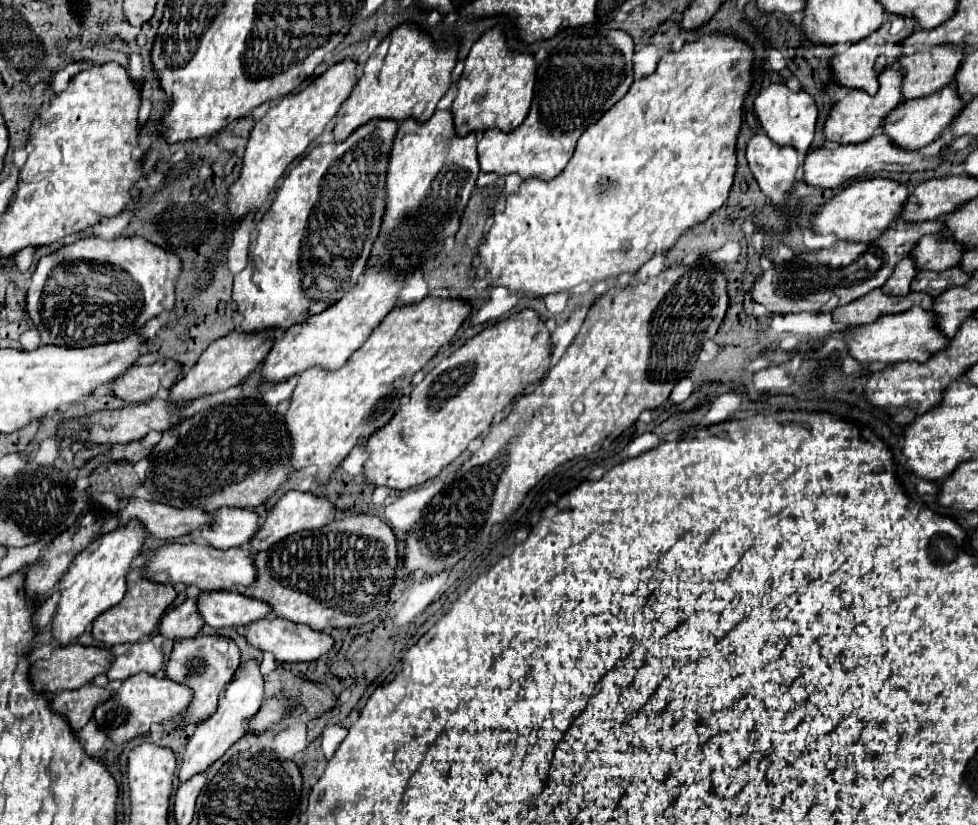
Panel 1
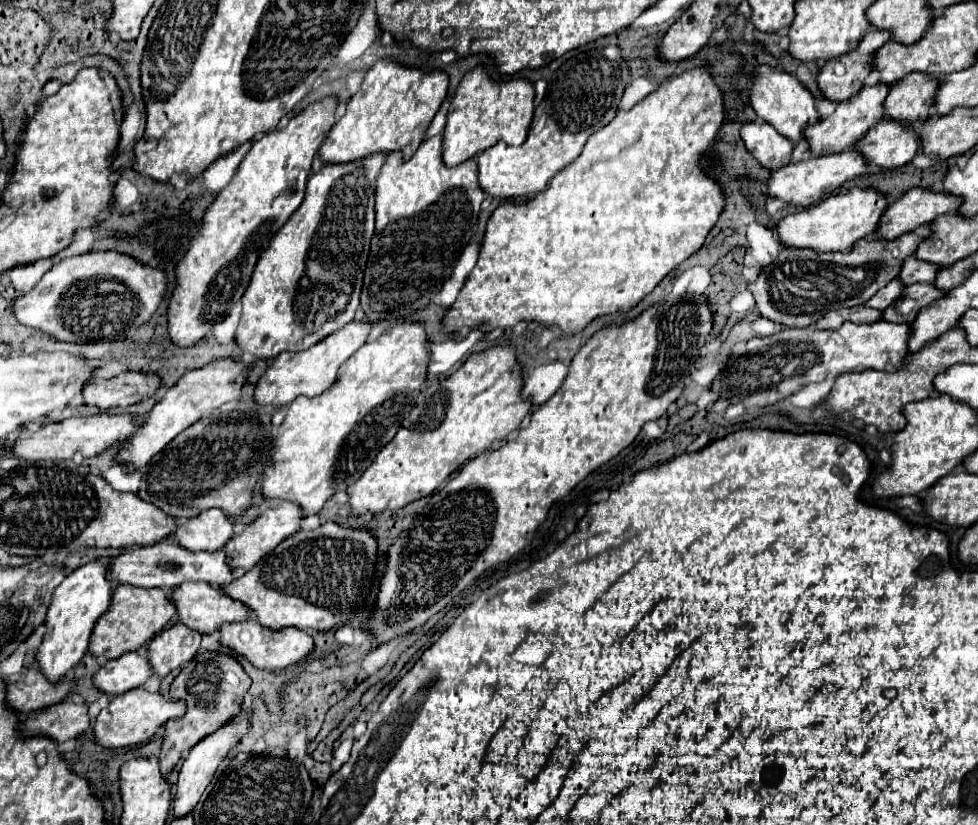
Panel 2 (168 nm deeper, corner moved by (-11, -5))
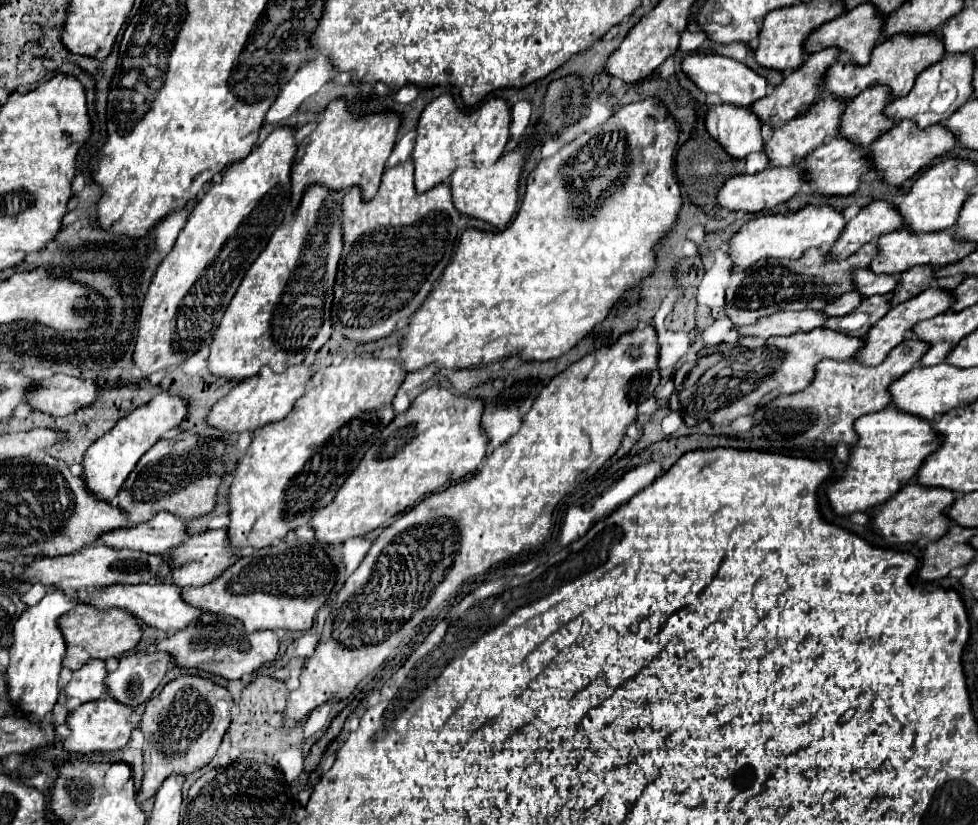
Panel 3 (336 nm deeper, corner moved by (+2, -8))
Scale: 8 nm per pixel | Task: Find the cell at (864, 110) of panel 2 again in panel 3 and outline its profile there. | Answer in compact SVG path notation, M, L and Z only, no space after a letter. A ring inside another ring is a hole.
M822 96L818 98L820 102L814 102L814 106L810 106L810 110L802 116L796 116L780 126L774 126L770 140L766 142L766 158L770 162L770 166L796 166L798 162L804 160L804 156L812 150L816 150L818 146L824 144L824 140L830 140L834 136L838 136L838 126L840 126L840 114L844 112L846 102L838 100L838 98L830 98L830 96Z

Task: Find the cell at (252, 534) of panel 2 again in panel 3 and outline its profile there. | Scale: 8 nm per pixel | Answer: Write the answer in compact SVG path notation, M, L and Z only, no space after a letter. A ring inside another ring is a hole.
M226 528L220 530L206 530L202 534L194 534L188 538L188 542L172 548L170 552L170 562L174 562L174 574L166 578L166 582L176 584L176 586L202 586L220 576L230 564L234 564L234 554L228 546L228 534Z

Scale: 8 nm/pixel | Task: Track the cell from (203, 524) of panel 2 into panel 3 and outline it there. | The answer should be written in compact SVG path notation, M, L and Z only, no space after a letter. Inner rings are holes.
M166 512L154 516L154 520L134 526L124 526L122 530L112 530L110 534L104 534L100 538L102 544L114 550L126 548L148 554L162 554L184 540L188 540L188 532L184 528L182 518L176 518L174 514Z

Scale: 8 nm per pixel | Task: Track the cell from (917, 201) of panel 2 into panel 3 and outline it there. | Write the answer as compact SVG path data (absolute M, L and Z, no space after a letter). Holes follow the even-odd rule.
M884 200L872 202L862 208L850 222L846 222L838 242L834 242L834 248L828 250L828 256L844 260L866 242L878 240L882 234L894 232L900 226L902 218L898 216L898 210L894 206L886 204Z

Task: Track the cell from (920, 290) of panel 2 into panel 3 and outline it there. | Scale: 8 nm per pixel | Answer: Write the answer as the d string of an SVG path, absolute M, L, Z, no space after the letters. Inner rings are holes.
M890 294L888 296L870 296L870 298L862 300L858 310L868 314L870 320L878 320L878 318L882 318L890 310L888 302L890 302Z

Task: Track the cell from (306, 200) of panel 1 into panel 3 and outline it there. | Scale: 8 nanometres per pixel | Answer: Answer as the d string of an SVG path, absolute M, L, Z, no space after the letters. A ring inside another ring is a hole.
M316 184L316 186L310 186L298 206L298 210L292 214L292 220L286 220L282 222L282 226L278 226L278 230L272 234L266 250L262 250L262 254L256 258L254 266L250 266L250 270L246 272L246 278L242 280L240 288L238 288L238 294L234 294L234 298L230 300L230 306L214 334L214 340L210 344L210 356L208 356L208 370L210 374L214 374L216 378L224 378L224 380L230 380L230 382L240 382L244 378L252 378L254 374L258 374L258 370L262 366L270 366L274 372L282 372L286 370L288 366L294 366L294 364L302 364L308 356L308 352L318 352L330 338L332 334L332 326L330 326L330 306L332 306L332 288L334 288L334 276L336 276L336 266L338 266L338 258L340 258L340 252L342 252L342 226L340 226L340 204L342 204L342 198L344 198L344 192L330 192L328 188Z

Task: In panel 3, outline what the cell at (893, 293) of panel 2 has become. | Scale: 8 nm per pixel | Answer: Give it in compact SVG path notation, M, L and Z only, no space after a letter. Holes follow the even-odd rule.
M846 292L842 294L842 298L830 302L822 312L826 312L828 316L844 316L844 314L850 314L864 298L858 294L858 292Z

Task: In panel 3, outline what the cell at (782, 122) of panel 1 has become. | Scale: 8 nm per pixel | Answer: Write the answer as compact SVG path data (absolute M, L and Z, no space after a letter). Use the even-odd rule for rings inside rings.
M690 54L682 60L682 72L702 90L702 92L714 92L722 98L722 102L748 108L756 100L766 96L768 84L762 76L758 76L754 70L750 70L746 64L736 62L728 56L720 54Z

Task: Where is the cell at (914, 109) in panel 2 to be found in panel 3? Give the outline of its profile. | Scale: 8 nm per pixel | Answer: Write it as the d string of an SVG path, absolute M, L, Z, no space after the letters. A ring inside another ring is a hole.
M872 86L846 104L838 134L848 138L854 146L868 148L880 134L888 132L896 122L886 118L884 106L890 100L886 86Z

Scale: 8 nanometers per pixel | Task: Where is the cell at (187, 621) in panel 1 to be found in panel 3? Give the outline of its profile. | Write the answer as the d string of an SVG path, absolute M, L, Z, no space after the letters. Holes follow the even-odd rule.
M148 652L144 656L124 656L114 672L106 676L108 694L124 706L140 706L150 700L152 692L162 682L168 662L172 658L164 652Z

